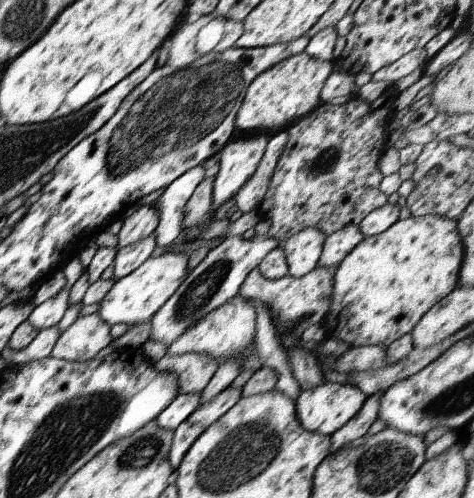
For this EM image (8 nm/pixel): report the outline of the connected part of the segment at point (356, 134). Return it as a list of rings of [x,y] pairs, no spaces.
[[[389,89],[374,102],[364,102],[361,97],[354,96],[341,106],[322,103],[310,115],[300,118],[289,127],[289,142],[275,166],[269,194],[265,194],[265,197],[273,196],[271,200],[275,202],[269,210],[271,226],[267,238],[275,238],[282,245],[291,236],[307,228],[317,228],[329,237],[349,225],[358,226],[373,210],[388,204],[388,197],[379,190],[384,177],[378,165],[379,158],[388,150],[390,125],[397,114],[397,95],[396,89]]]

